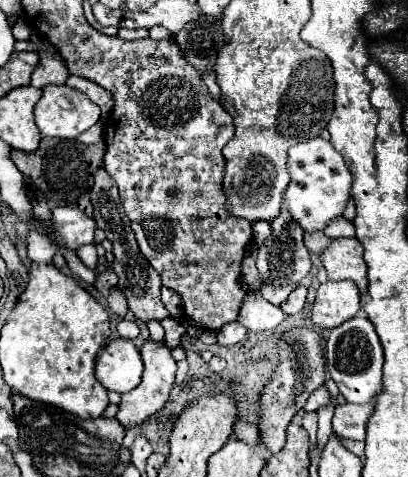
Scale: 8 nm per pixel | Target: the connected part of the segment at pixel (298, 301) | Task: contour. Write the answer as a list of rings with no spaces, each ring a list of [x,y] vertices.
[[[299,285],[299,287],[287,297],[287,301],[281,305],[281,309],[283,309],[287,315],[295,315],[295,313],[299,313],[299,311],[303,309],[305,299],[307,299],[307,289],[305,289],[303,285]]]

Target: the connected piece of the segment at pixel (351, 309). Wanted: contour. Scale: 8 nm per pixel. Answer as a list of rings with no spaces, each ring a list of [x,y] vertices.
[[[327,281],[317,289],[311,321],[321,329],[333,329],[349,321],[361,309],[361,295],[353,281]]]

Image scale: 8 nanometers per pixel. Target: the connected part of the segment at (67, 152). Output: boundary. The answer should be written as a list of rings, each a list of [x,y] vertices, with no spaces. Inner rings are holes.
[[[41,139],[39,149],[33,153],[11,149],[9,157],[17,169],[29,177],[29,185],[37,189],[45,199],[55,201],[61,207],[77,207],[87,215],[93,215],[89,191],[93,185],[93,173],[103,165],[105,143],[83,145],[77,139]]]

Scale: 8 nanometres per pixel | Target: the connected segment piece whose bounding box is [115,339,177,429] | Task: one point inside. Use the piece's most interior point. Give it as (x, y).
(150, 396)

